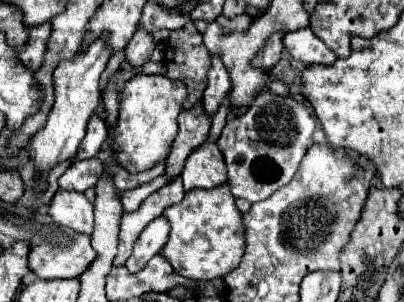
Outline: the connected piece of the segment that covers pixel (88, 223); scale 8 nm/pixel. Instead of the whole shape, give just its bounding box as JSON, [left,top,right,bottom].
[50,191,94,235]

